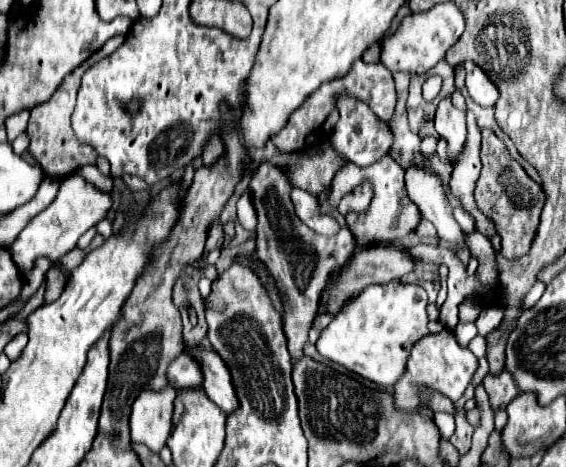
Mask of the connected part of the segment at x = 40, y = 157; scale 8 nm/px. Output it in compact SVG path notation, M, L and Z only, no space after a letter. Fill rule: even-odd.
M117 35L113 39L109 39L97 53L93 53L93 57L89 57L89 61L85 61L85 65L81 65L81 69L75 69L73 73L69 73L65 77L65 81L57 87L57 91L53 93L53 97L41 105L35 105L31 109L31 119L29 119L29 127L25 131L25 135L29 137L29 153L35 157L35 161L41 165L41 169L47 171L49 177L53 179L63 179L63 177L69 177L71 173L75 173L79 167L83 165L89 165L89 163L95 163L97 155L93 151L91 145L83 145L81 141L77 141L73 129L71 129L71 113L73 113L73 107L75 107L75 97L79 91L79 85L81 85L81 77L83 73L95 65L99 59L111 55L121 43L125 41L123 35Z

